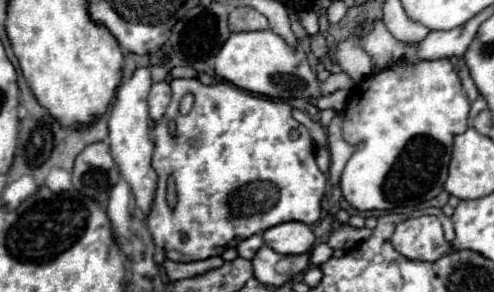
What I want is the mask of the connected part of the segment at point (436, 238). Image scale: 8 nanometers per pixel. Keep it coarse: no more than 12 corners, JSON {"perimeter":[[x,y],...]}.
{"perimeter":[[436,216],[404,220],[392,246],[410,260],[434,262],[450,244]]}

